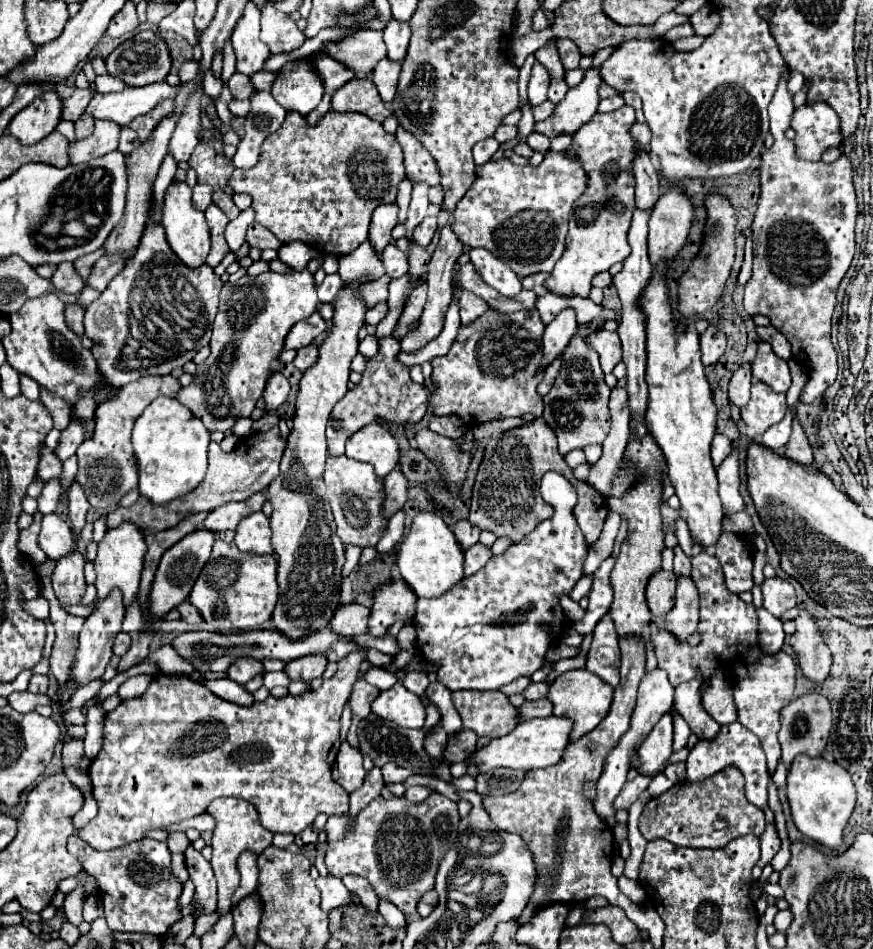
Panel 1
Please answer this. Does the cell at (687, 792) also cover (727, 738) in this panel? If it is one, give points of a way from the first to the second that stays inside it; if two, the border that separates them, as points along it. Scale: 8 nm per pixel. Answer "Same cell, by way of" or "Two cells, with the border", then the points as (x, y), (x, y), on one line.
Two cells, with the border (685, 780), (689, 782), (704, 782), (704, 779), (715, 775), (718, 771), (734, 766), (745, 777), (744, 791), (749, 801)

